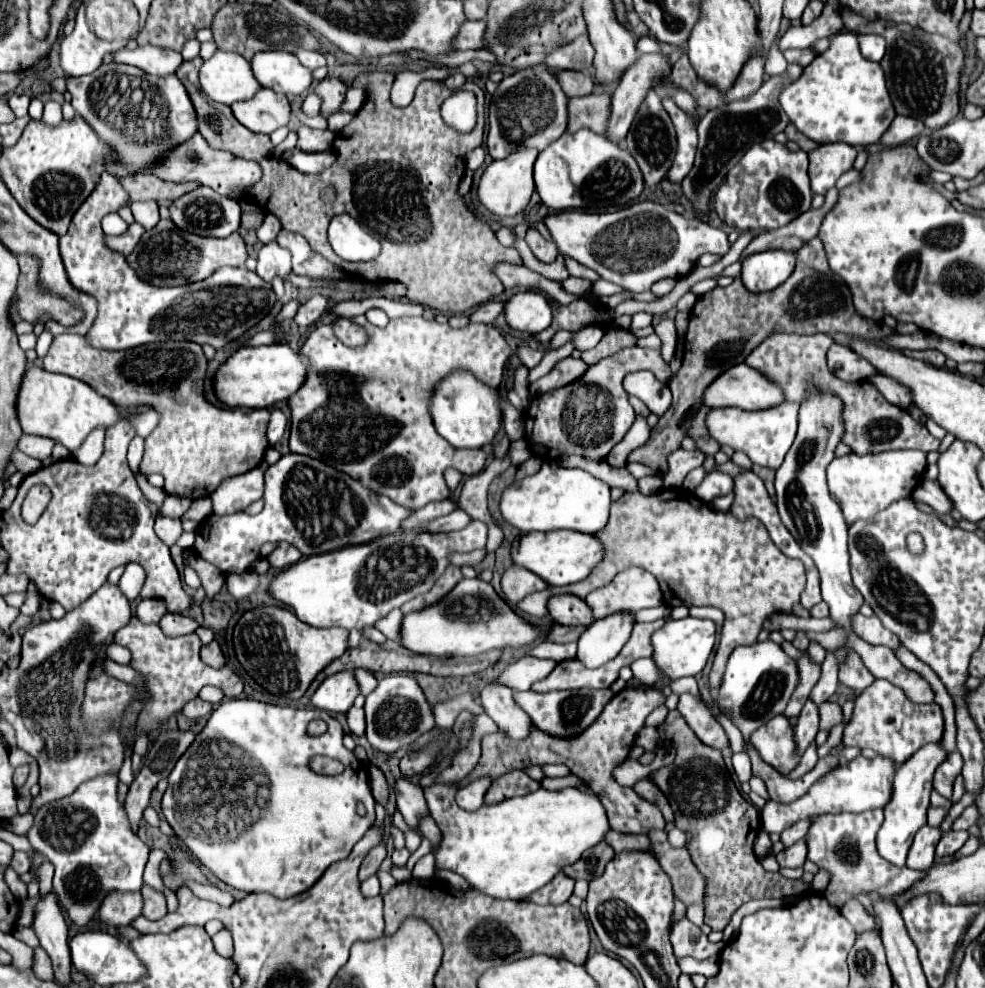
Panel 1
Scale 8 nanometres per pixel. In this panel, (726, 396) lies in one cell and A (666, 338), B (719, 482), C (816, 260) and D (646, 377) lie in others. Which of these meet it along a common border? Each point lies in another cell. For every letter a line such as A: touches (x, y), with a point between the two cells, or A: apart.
A: apart
B: apart
C: touches (717, 378)
D: apart

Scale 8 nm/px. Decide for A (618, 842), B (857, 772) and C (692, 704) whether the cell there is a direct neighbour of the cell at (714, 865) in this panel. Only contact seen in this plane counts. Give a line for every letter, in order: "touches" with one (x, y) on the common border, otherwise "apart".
A: apart
B: touches (760, 819)
C: touches (694, 731)

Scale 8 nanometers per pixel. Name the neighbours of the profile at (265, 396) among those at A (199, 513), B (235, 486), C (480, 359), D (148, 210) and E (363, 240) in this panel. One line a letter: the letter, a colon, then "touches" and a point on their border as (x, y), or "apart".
A: apart
B: apart
C: touches (307, 376)
D: apart
E: apart

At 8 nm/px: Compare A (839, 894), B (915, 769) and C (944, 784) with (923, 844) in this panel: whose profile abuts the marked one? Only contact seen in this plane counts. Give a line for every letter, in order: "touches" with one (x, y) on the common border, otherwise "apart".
A: touches (916, 868)
B: touches (912, 843)
C: apart

